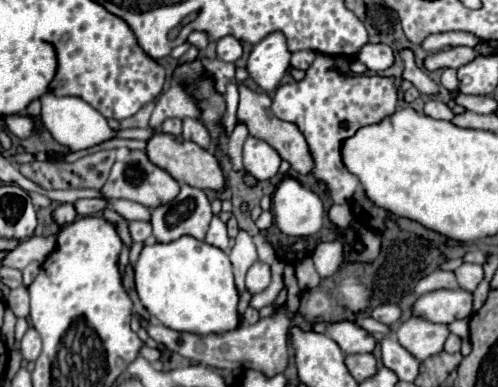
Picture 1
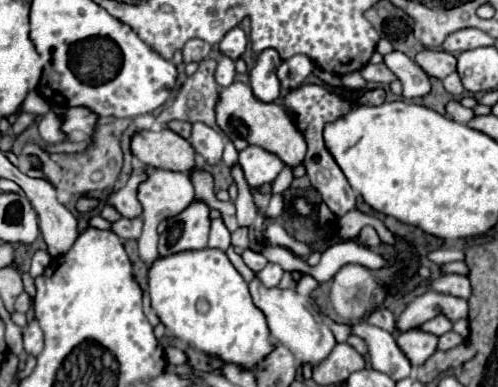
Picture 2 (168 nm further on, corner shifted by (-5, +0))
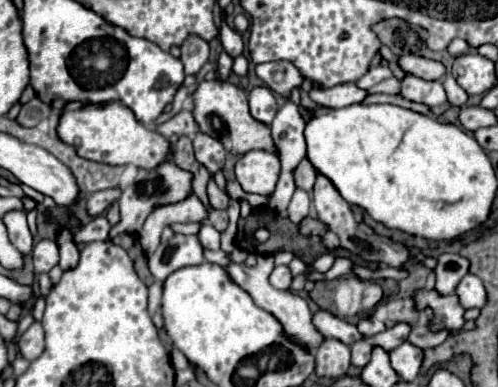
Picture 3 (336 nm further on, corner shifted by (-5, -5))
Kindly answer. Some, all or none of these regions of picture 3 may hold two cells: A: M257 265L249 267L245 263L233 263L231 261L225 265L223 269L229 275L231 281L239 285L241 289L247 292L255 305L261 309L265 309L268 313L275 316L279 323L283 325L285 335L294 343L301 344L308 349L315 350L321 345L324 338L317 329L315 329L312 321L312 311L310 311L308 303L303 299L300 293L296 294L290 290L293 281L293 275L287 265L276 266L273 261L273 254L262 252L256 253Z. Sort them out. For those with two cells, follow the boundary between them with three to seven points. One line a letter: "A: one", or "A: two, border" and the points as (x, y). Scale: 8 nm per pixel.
A: two, border (275, 265), (268, 277), (269, 281), (278, 290), (290, 290)

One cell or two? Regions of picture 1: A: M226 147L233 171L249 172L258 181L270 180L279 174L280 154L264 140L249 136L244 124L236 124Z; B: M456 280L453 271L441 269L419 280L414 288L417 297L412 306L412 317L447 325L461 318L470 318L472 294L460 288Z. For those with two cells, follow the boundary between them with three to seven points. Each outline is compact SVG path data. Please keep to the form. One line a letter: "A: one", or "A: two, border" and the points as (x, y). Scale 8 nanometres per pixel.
A: two, border (248, 134), (242, 145), (243, 170)
B: two, border (459, 287), (434, 289), (417, 296)

